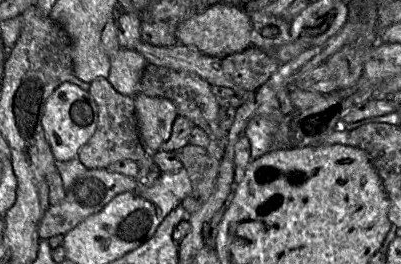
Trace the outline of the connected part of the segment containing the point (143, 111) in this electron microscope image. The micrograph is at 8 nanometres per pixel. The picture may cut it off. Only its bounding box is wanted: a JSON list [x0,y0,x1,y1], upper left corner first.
[135,94,177,153]

